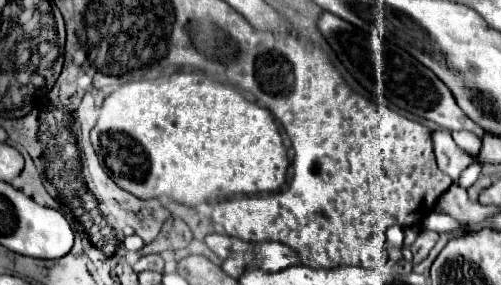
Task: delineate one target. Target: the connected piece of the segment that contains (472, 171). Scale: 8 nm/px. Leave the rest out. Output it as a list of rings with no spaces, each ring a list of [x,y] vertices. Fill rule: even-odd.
[[[474,162],[474,164],[470,164],[470,166],[462,172],[462,176],[460,176],[460,180],[458,180],[458,186],[462,186],[462,188],[470,188],[470,186],[478,180],[480,172],[482,172],[482,162]]]

